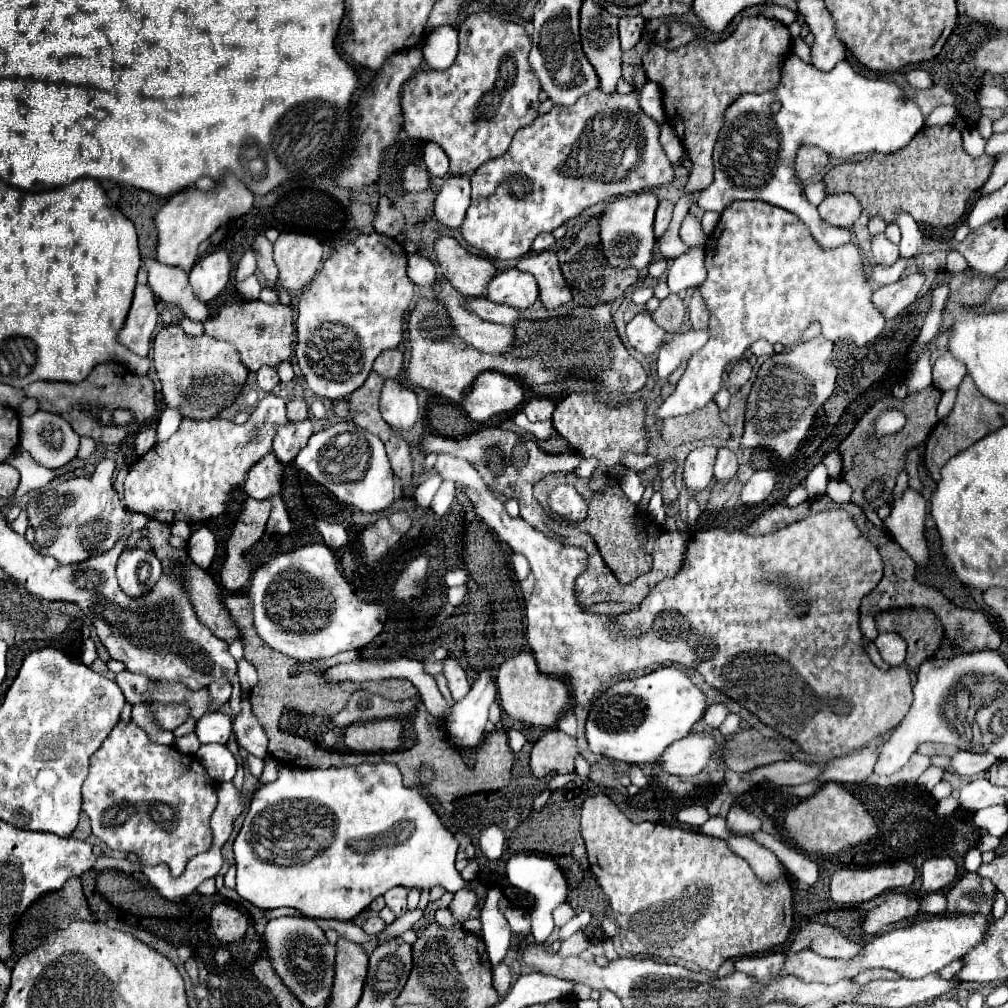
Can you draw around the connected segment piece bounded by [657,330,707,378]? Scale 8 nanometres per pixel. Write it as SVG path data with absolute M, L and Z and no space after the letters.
M689 330L683 334L673 334L659 350L657 376L667 378L681 366L681 362L689 360L693 352L699 352L699 348L705 346L705 342L707 342L707 330Z

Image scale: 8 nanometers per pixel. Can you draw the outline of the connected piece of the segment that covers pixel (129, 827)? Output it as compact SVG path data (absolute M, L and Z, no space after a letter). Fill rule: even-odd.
M119 722L105 738L103 746L91 756L89 776L83 784L83 812L91 820L93 834L103 840L111 850L133 852L141 858L143 866L165 862L173 876L185 868L185 860L197 856L211 844L209 816L217 806L215 782L207 776L205 768L195 756L181 754L173 746L157 746L147 740L147 734L131 724Z

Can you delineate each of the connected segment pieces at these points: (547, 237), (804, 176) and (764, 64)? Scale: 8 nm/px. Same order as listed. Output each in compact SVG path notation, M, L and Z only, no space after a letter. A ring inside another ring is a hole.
M539 234L539 236L533 240L533 248L531 248L531 252L549 250L553 244L555 244L555 238L553 238L551 234Z
M801 146L797 152L797 160L795 160L795 172L801 180L809 180L827 166L827 160L829 160L829 156L821 148Z
M765 16L743 18L735 32L721 42L707 42L697 38L697 46L667 52L657 48L653 34L643 32L647 52L643 54L643 68L647 78L659 84L663 92L665 122L671 124L683 148L687 150L693 170L685 190L703 190L713 182L713 146L723 128L727 108L743 94L775 92L781 82L779 64L791 54L791 34L785 24Z

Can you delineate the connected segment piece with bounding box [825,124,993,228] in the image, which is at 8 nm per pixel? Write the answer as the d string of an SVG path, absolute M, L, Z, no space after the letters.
M953 124L925 126L917 136L899 152L867 156L859 162L847 162L831 168L825 176L827 194L849 192L857 196L869 216L879 210L885 222L891 222L897 208L909 212L915 222L933 228L955 224L967 208L973 190L979 190L991 176L993 158L973 158L963 150L961 134Z

